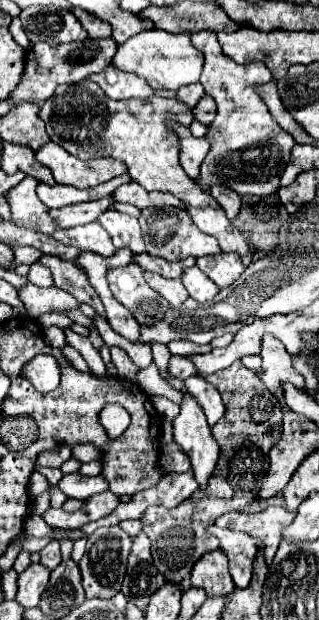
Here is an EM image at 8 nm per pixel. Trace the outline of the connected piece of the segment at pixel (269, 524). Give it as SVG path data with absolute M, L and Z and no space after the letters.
M268 506L256 514L228 512L216 520L216 526L240 530L240 532L246 532L250 536L264 540L264 558L270 564L282 540L282 530L290 526L292 520L294 520L294 512L288 512L282 506Z

